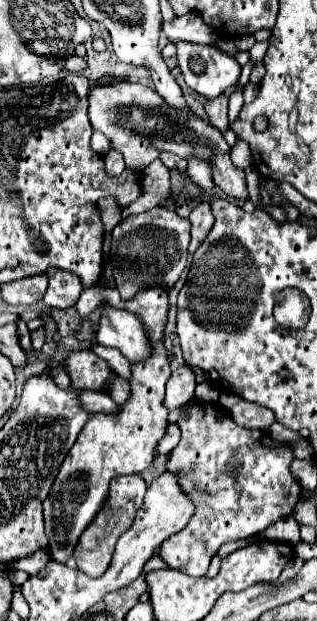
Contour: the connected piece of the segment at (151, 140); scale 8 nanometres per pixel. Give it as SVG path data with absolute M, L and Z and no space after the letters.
M122 82L122 84L94 84L88 92L88 118L94 130L100 130L104 136L108 136L112 150L120 152L126 162L126 170L142 172L152 160L160 158L162 152L172 152L184 160L188 158L200 158L210 162L212 166L212 180L214 184L226 192L226 196L234 200L248 200L248 184L244 170L232 164L230 160L230 146L224 140L222 132L214 128L210 122L202 120L194 112L178 112L168 106L162 96L158 96L156 90Z

